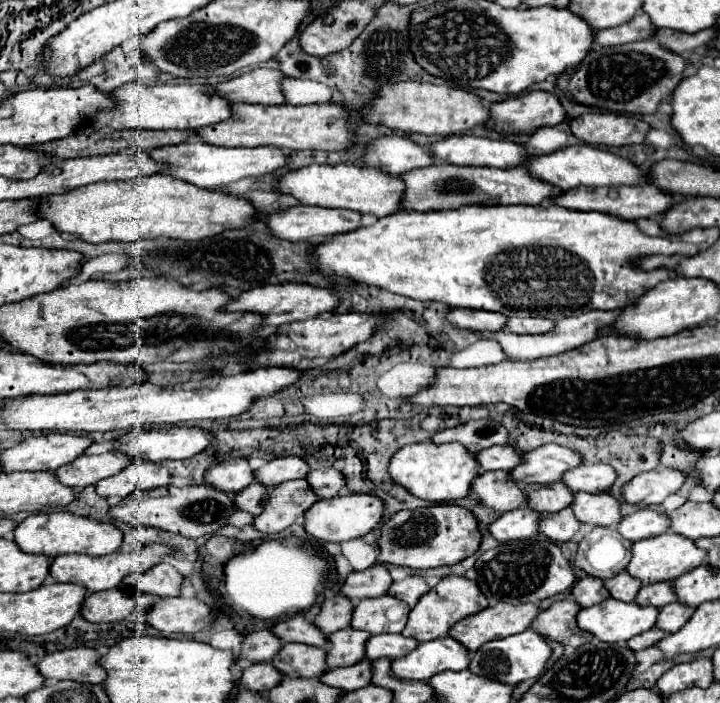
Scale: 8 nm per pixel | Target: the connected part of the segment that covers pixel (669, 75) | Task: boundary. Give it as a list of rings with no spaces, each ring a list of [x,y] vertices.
[[[641,40],[641,42],[631,42],[631,44],[621,44],[621,46],[611,46],[611,48],[595,48],[587,54],[587,58],[573,70],[573,74],[565,72],[563,80],[567,76],[567,94],[573,96],[575,102],[585,104],[585,106],[595,106],[595,108],[607,108],[613,112],[629,112],[629,114],[653,114],[657,112],[659,104],[663,98],[671,96],[677,84],[683,80],[687,60],[681,58],[679,54],[673,54],[671,50],[665,50],[657,40]]]

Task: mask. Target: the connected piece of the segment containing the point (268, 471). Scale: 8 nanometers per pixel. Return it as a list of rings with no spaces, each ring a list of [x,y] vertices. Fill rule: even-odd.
[[[287,456],[287,458],[273,458],[271,462],[263,464],[261,468],[255,470],[255,480],[267,488],[281,484],[285,480],[295,480],[295,478],[305,478],[309,472],[309,466],[305,460],[297,456]]]

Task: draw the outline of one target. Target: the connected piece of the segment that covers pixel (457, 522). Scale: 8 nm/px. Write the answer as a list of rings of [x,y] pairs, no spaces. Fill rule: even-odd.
[[[435,504],[417,510],[403,510],[381,526],[381,536],[377,540],[379,546],[377,562],[409,568],[451,566],[475,554],[479,542],[481,534],[477,530],[477,520],[469,510],[461,506]]]

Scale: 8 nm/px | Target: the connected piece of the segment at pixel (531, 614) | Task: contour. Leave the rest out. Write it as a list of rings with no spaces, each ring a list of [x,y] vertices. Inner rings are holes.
[[[497,604],[489,606],[469,618],[463,618],[449,630],[447,636],[457,638],[469,652],[475,652],[485,642],[519,634],[529,628],[539,608],[535,604]]]

